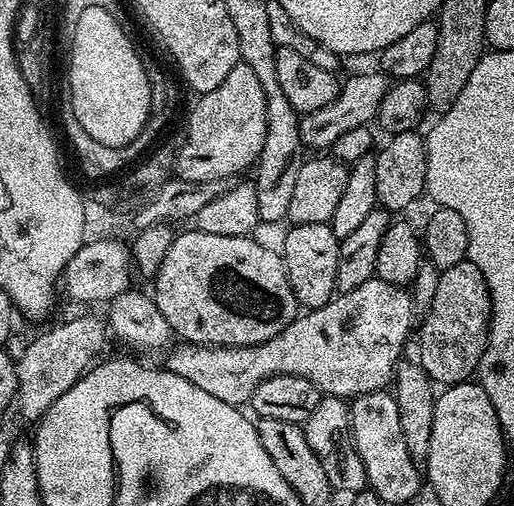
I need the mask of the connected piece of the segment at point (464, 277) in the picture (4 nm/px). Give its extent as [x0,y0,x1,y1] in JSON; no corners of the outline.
[416,261,490,384]

